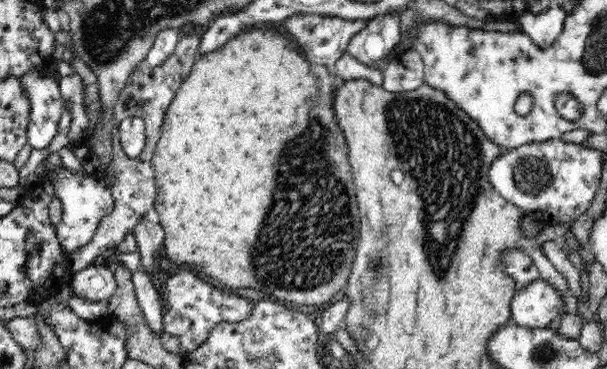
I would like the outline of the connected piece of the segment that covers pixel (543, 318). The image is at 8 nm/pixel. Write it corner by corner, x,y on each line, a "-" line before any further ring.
540,278
518,289
510,303
511,319
524,328
541,330
557,324
565,312
559,294

